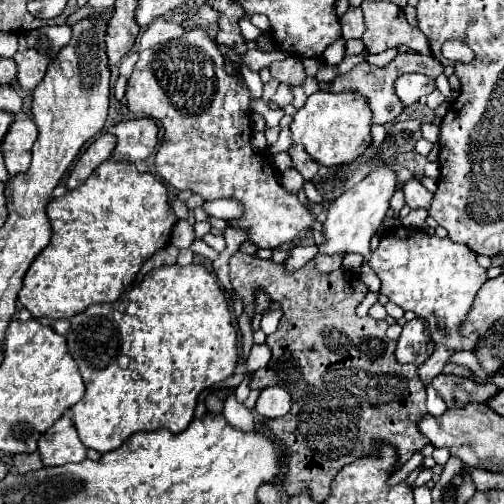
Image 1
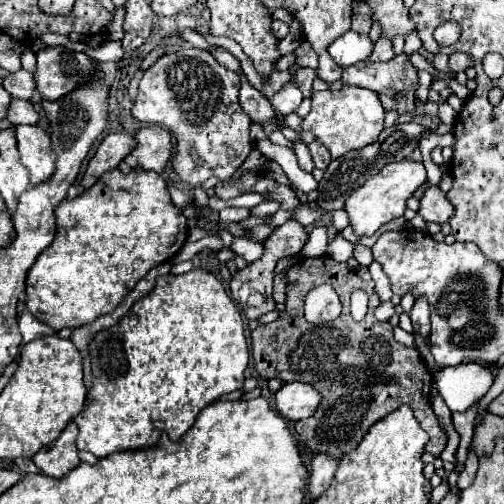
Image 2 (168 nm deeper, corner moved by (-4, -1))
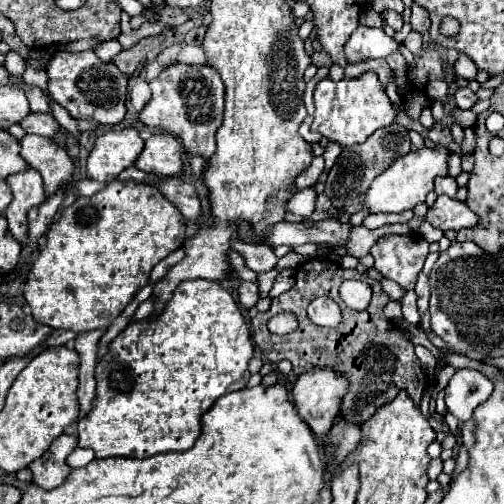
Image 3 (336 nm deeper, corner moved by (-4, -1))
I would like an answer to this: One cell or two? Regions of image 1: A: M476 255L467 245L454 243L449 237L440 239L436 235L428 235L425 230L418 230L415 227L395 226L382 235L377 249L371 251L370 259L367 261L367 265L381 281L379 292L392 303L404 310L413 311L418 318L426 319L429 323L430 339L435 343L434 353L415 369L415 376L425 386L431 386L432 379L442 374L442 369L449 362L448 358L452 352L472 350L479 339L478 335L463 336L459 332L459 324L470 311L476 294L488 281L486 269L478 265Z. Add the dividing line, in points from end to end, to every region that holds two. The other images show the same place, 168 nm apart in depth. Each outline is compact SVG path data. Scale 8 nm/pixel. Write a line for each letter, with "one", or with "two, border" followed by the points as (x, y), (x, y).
A: one

